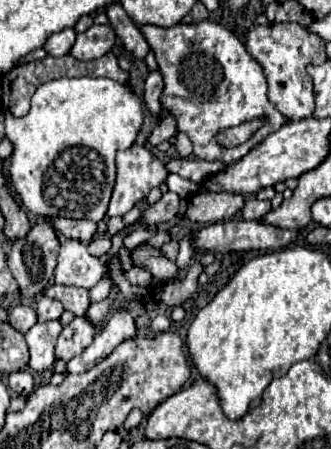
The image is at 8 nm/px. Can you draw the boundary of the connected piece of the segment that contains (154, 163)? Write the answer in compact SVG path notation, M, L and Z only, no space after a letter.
M132 145L126 151L118 151L116 169L118 177L108 207L108 217L122 217L138 201L142 201L150 189L166 183L168 177L164 163L142 145Z

